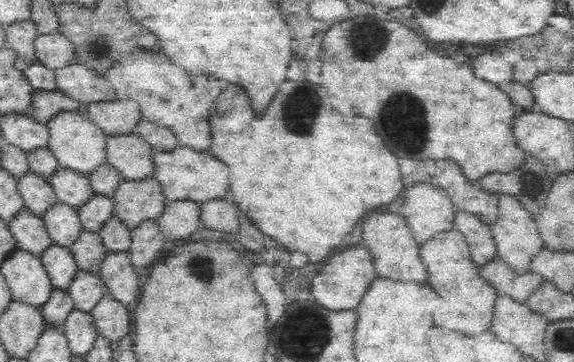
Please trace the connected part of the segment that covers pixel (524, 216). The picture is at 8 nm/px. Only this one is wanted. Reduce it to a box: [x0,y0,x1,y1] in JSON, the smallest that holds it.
[488,193,544,274]

